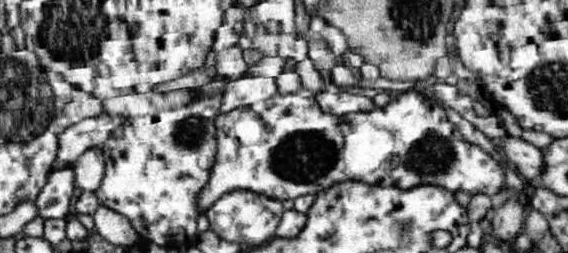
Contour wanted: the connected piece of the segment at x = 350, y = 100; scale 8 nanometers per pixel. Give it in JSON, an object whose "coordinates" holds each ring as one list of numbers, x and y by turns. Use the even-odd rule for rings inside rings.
{"coordinates":[[340,90,338,93,318,91,313,93,313,98,316,100,322,113,335,115,336,117,346,115,347,113,370,111,376,107,372,98,366,95,348,93,346,90]]}

